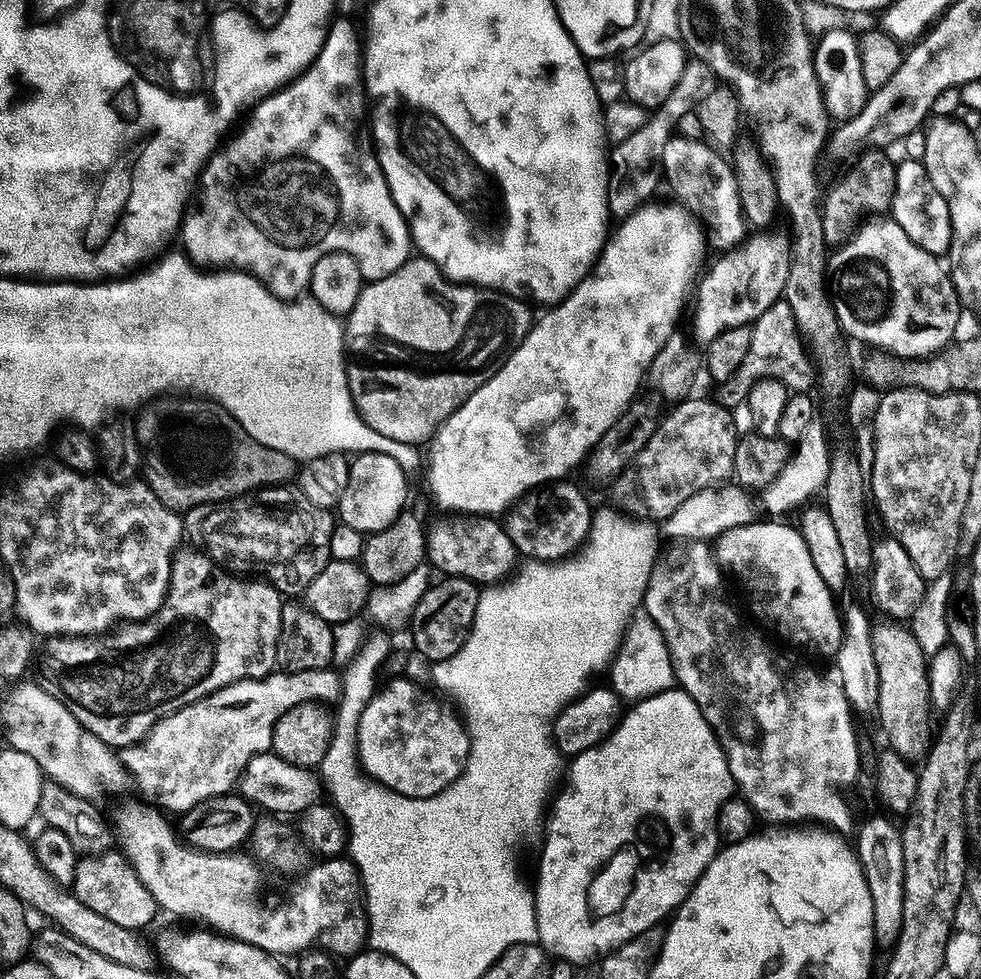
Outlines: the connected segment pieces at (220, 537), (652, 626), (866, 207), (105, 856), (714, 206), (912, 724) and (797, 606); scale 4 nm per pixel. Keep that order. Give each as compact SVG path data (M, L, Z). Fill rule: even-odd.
M277 486L258 492L251 498L226 500L218 504L199 504L183 513L184 536L192 539L216 564L236 574L255 574L263 578L285 597L299 597L322 574L332 559L330 534L334 516L327 508L318 508L295 487Z
M638 610L632 615L628 629L620 639L620 648L612 657L611 672L610 687L624 702L649 699L659 692L669 691L676 684L670 650L662 638L662 630L658 630L654 618L650 618L648 612Z
M884 152L876 156L876 160L866 160L862 155L860 158L864 164L856 160L847 169L849 172L829 192L827 189L823 197L820 210L822 234L825 244L829 246L843 244L869 214L884 214L891 209L896 185L896 164L888 168L893 161ZM872 164L876 164L876 168L872 168ZM880 164L884 164L884 176L880 176Z
M109 850L98 856L83 857L76 865L76 877L70 885L71 891L94 914L102 914L102 918L110 918L110 922L118 922L118 926L126 926L133 930L144 930L158 912L156 900L140 881L132 863L120 850Z
M677 135L670 138L660 161L663 175L667 176L668 182L676 194L675 199L691 212L703 225L707 243L718 249L718 252L726 252L739 247L745 239L745 232L748 231L746 221L746 210L741 206L740 187L737 184L737 178L734 174L732 164L717 149L714 149L709 143L699 140L694 141L686 139L684 136Z
M884 622L873 623L872 645L874 646L874 660L878 666L878 682L880 686L880 710L878 719L888 735L891 751L897 752L905 758L923 757L930 747L930 732L928 736L928 663L926 654L918 646L914 634L903 623Z
M756 520L742 527L732 527L717 537L714 544L717 563L730 574L732 572L736 577L744 578L745 584L751 587L750 590L756 597L752 602L753 608L758 613L764 614L767 620L776 626L777 632L782 637L806 648L815 644L822 655L828 658L835 657L841 646L843 621L838 604L836 608L834 602L833 589L826 586L823 579L819 577L799 529L793 525L790 527L780 520L765 521Z

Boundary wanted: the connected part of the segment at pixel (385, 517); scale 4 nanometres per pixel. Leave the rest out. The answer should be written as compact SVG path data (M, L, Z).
M379 450L359 453L348 465L346 490L342 490L338 505L339 523L354 526L354 530L365 534L386 530L386 526L405 511L407 496L408 480L404 477L404 468L390 453Z

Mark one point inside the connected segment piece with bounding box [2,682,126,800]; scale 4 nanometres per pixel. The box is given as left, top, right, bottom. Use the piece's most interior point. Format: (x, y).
(37, 723)

